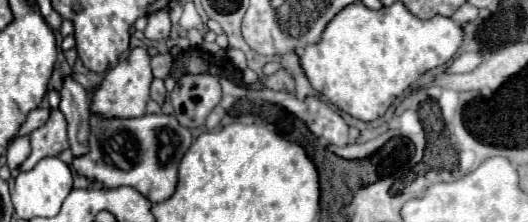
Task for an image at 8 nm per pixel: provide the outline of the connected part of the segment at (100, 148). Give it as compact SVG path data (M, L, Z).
M155 113L155 115L143 115L135 119L101 119L97 115L89 117L89 147L91 151L85 157L79 157L73 161L73 167L79 175L87 179L95 179L103 183L109 189L127 185L143 193L151 203L167 201L177 187L177 165L181 163L181 157L187 153L191 145L191 133L189 129L181 127L173 115Z

